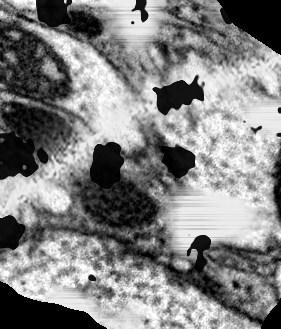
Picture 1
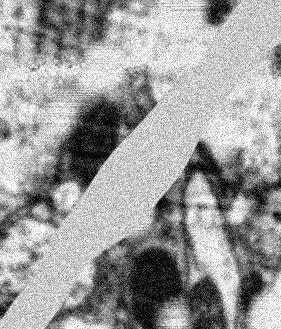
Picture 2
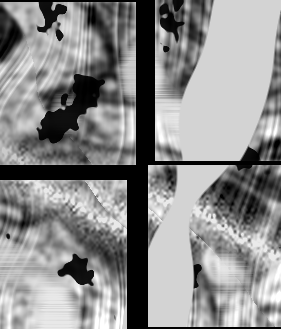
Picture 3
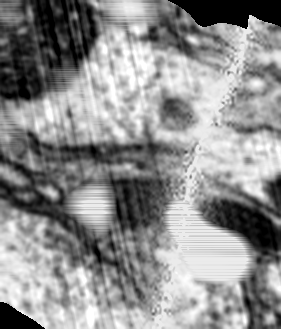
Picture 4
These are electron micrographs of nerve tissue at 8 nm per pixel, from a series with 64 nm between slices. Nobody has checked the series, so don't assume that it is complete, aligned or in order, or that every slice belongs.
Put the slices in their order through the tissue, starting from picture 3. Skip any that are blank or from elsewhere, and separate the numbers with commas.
3, 2, 1, 4

